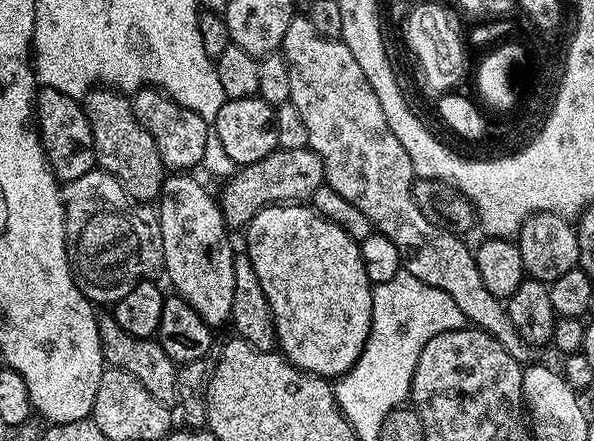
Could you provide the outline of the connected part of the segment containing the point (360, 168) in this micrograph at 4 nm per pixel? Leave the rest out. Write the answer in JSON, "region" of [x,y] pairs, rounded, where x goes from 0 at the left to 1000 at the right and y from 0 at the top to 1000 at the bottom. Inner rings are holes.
{"region":[[[498,39],[487,48],[487,66],[480,66],[473,120],[487,147],[487,211],[490,234],[500,238],[500,256],[513,274],[520,302],[517,331],[540,356],[544,367],[544,413],[552,424],[567,429],[581,456],[601,465],[614,492],[621,492],[626,517],[636,531],[655,537],[662,556],[668,556],[668,574],[678,594],[677,612],[684,621],[702,628],[724,651],[742,655],[763,673],[763,683],[779,712],[788,735],[798,737],[810,751],[820,751],[843,782],[850,782],[854,798],[877,828],[896,821],[896,780],[886,778],[864,746],[864,728],[857,728],[854,698],[810,637],[810,619],[803,619],[803,601],[795,562],[779,553],[774,535],[736,519],[724,501],[709,492],[709,474],[695,456],[692,420],[702,399],[695,374],[689,365],[689,347],[682,347],[675,320],[662,311],[662,293],[655,293],[655,274],[648,274],[648,256],[641,256],[641,229],[635,229],[635,211],[628,211],[628,193],[614,184],[614,166],[608,166],[608,147],[594,132],[594,120],[579,102],[576,86],[556,88],[540,84],[534,66],[527,66],[524,50],[513,39]]]}

